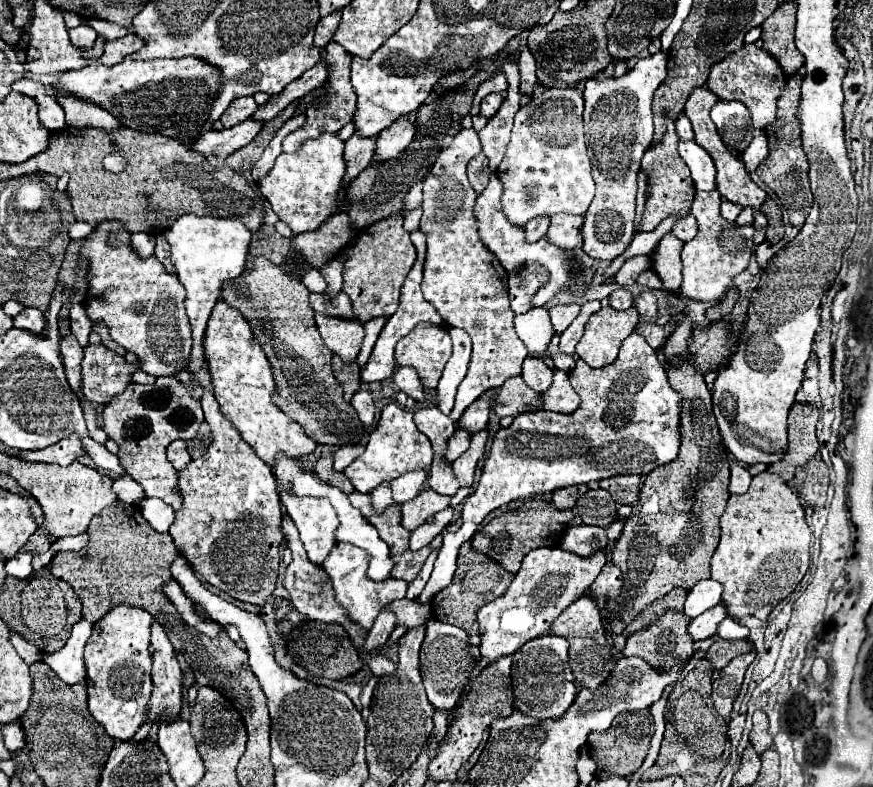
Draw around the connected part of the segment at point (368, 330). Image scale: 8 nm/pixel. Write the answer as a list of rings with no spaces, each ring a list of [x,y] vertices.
[[[381,316],[381,318],[373,318],[373,320],[369,320],[369,322],[363,324],[363,326],[365,326],[365,340],[363,340],[361,352],[359,352],[359,356],[357,356],[357,362],[359,362],[361,368],[367,364],[369,356],[371,356],[371,350],[373,350],[375,342],[377,342],[377,336],[379,336],[379,332],[383,330],[383,326],[387,324],[387,320],[389,320],[389,318]]]

